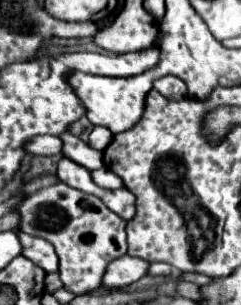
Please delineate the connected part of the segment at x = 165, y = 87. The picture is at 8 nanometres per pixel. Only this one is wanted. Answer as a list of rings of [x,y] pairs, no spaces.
[[[162,76],[154,80],[154,88],[164,94],[166,100],[182,100],[186,96],[186,84],[176,76]]]

